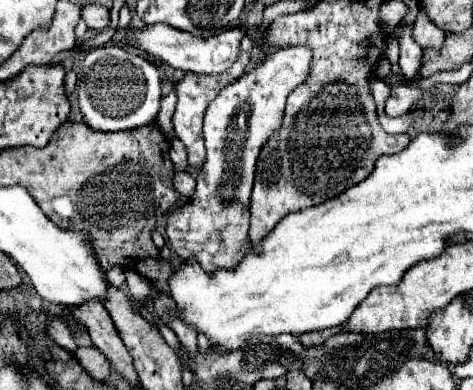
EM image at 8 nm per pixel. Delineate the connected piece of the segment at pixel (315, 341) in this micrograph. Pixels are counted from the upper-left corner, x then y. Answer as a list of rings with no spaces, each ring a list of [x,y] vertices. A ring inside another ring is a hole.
[[[337,327],[337,329],[321,329],[317,333],[303,333],[301,337],[297,337],[297,341],[301,341],[301,345],[323,345],[331,335],[337,335],[341,331],[343,331],[343,327]]]

